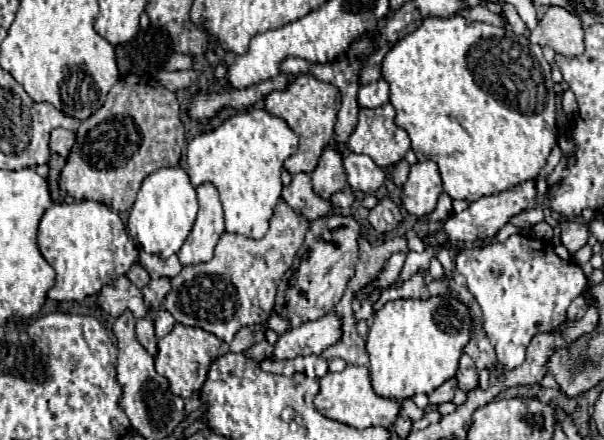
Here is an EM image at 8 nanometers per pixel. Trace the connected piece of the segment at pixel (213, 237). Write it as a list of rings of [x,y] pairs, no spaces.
[[[204,183],[202,187],[196,187],[198,193],[198,217],[196,223],[182,245],[182,251],[178,251],[178,259],[182,267],[208,263],[214,255],[214,247],[220,239],[224,229],[224,209],[218,197],[218,191],[214,185]]]

